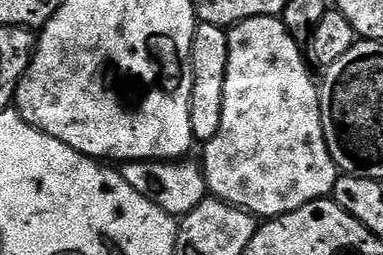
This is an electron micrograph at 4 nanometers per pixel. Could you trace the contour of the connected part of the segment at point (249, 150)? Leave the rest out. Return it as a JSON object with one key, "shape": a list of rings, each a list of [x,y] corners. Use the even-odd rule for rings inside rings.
{"shape":[[[277,16],[248,18],[229,29],[226,37],[228,74],[224,78],[224,114],[220,114],[216,138],[205,141],[206,153],[200,157],[209,195],[233,208],[242,208],[255,218],[283,216],[313,200],[327,199],[340,173],[324,138],[320,88],[310,77],[311,65],[303,49],[302,52],[298,49],[299,41],[288,34]]]}

